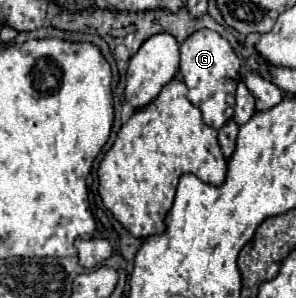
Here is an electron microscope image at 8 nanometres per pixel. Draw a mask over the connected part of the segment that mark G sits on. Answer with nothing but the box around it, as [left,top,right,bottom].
[179,29,241,131]

